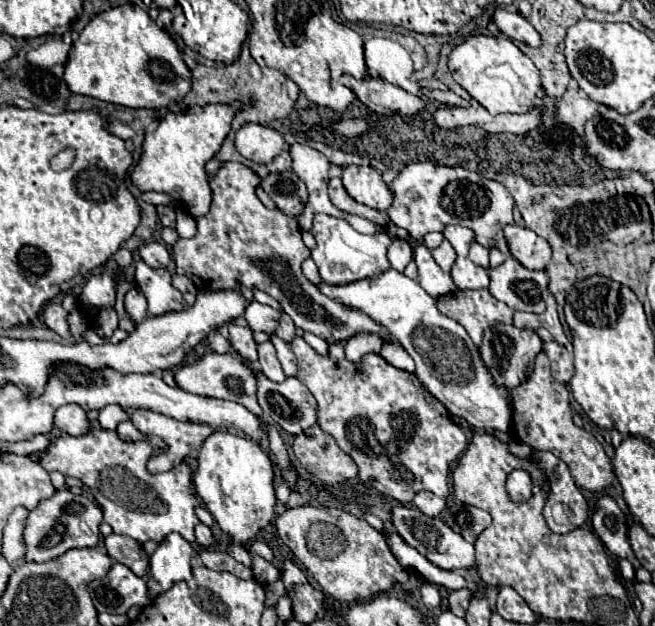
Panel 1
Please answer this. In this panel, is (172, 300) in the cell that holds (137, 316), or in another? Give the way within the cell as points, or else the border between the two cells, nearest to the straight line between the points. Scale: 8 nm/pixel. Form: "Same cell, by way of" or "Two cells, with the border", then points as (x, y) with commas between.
Two cells, with the border (134, 285), (137, 285), (137, 288), (139, 288), (139, 290), (143, 292), (145, 298), (147, 299), (148, 315)

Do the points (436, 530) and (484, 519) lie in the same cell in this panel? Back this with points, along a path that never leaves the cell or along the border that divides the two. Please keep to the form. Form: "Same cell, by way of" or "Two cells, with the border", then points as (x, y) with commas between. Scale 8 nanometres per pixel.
Two cells, with the border (440, 517), (451, 530), (463, 536), (467, 542), (474, 543)

